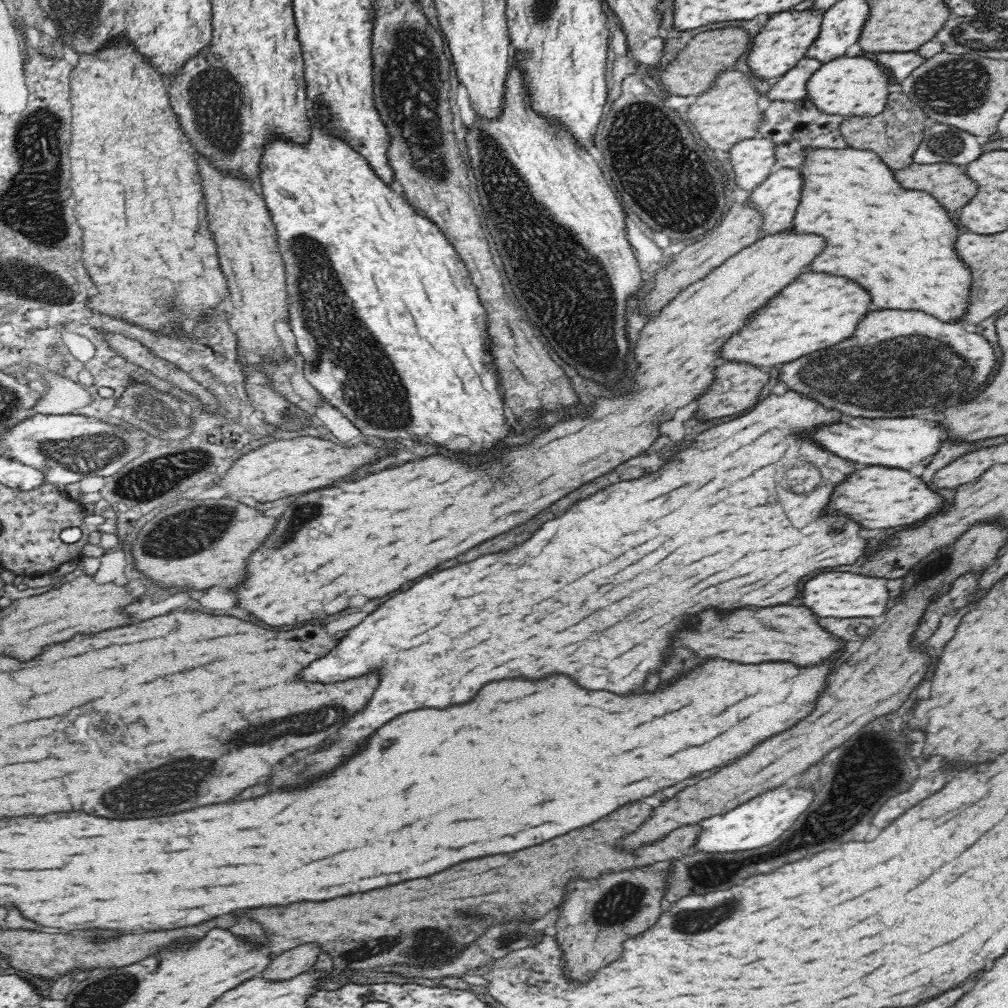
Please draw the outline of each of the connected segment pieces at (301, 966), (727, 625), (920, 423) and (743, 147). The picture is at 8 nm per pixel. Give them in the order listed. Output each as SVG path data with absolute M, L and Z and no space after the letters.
M316 944L298 946L294 950L284 952L278 958L274 958L260 976L264 980L290 980L292 976L298 976L300 972L306 972L308 968L312 968L318 954L320 954L320 950Z
M772 606L772 608L740 608L728 616L720 616L708 610L692 620L692 628L678 634L674 642L674 656L662 668L660 684L668 686L684 672L696 668L704 660L722 658L740 664L762 664L768 660L788 660L798 666L816 666L828 660L834 652L846 648L846 642L832 636L818 624L816 614L808 608L796 606Z
M852 418L842 424L832 424L818 428L812 436L820 446L826 450L864 464L864 466L888 466L888 468L912 468L912 466L926 466L930 456L934 456L942 444L942 426L930 420L918 418L886 418L886 420L866 420L866 418Z
M768 138L740 140L729 150L738 188L754 190L762 184L776 165L776 145Z

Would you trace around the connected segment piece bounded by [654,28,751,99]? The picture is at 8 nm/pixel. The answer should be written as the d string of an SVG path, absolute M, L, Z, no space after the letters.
M722 28L722 30L708 30L697 34L686 44L678 57L672 62L664 63L654 72L654 77L663 83L666 95L694 99L706 92L720 76L722 68L734 67L738 58L750 50L750 35L742 28Z

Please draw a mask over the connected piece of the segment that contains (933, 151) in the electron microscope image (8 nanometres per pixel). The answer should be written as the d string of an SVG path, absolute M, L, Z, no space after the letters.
M935 123L924 130L924 138L914 152L914 162L918 164L952 163L967 165L982 154L982 139L952 125Z

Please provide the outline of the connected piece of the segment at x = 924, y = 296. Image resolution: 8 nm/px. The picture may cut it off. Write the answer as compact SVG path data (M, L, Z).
M850 146L844 149L808 148L800 173L804 177L804 194L794 216L794 228L790 226L788 230L826 238L828 244L824 252L814 260L814 266L810 266L814 272L846 276L858 282L872 294L872 304L878 308L922 310L944 322L962 318L968 308L972 272L956 256L956 224L936 198L926 192L900 188L894 172L880 156Z

